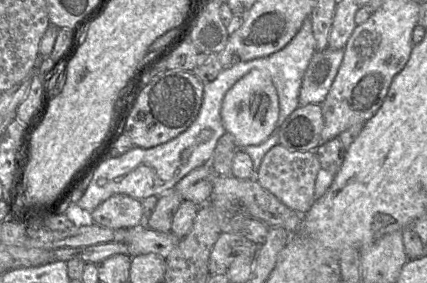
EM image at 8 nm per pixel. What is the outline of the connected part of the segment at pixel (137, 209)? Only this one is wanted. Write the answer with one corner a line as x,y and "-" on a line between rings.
125,194
112,195
90,213
90,220
110,229
137,227
143,220
141,200

